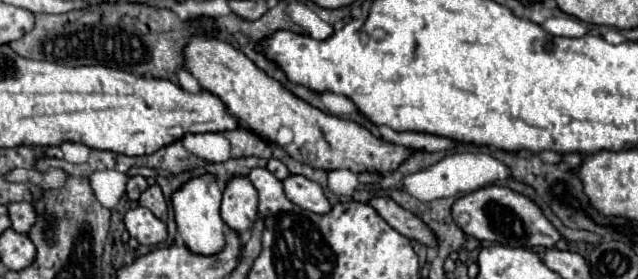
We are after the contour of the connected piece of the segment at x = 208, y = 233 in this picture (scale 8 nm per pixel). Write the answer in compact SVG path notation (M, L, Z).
M211 173L191 177L185 181L171 197L171 205L175 211L175 221L177 221L177 231L183 239L183 243L193 251L201 255L213 255L221 251L225 245L225 223L219 215L219 205L221 205L221 187L217 183L217 177Z

